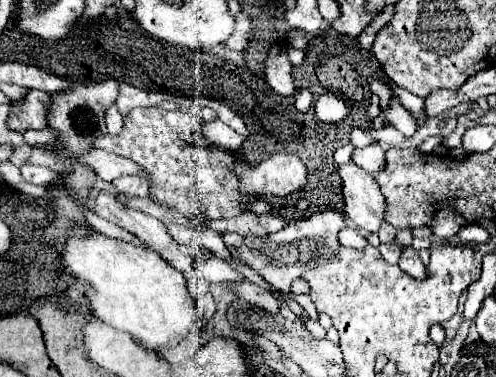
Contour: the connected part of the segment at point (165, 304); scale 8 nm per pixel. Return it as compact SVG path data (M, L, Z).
M72 224L64 246L64 264L90 286L88 298L96 316L128 332L144 348L166 352L178 346L198 320L198 310L186 290L186 278L155 252L105 236L92 226Z

